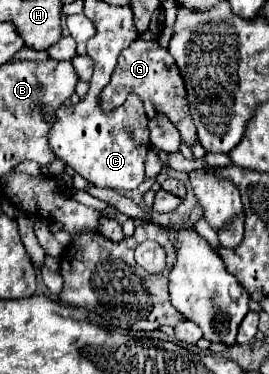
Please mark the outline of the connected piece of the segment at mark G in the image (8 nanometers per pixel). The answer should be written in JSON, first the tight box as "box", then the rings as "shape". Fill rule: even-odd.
{"box":[100,38,198,148],"shape":[[[138,38],[136,42],[132,42],[130,48],[126,48],[120,56],[118,56],[118,64],[114,68],[114,74],[108,82],[108,86],[102,90],[100,94],[100,106],[104,110],[114,110],[118,106],[122,106],[128,98],[128,94],[136,94],[142,102],[152,102],[158,114],[164,114],[182,134],[182,140],[192,148],[198,142],[198,134],[196,134],[196,126],[192,122],[192,116],[188,112],[188,98],[186,98],[186,88],[184,88],[184,78],[180,74],[180,68],[176,64],[176,60],[172,58],[172,54],[168,52],[168,48],[160,46],[158,40],[142,40]]]}

